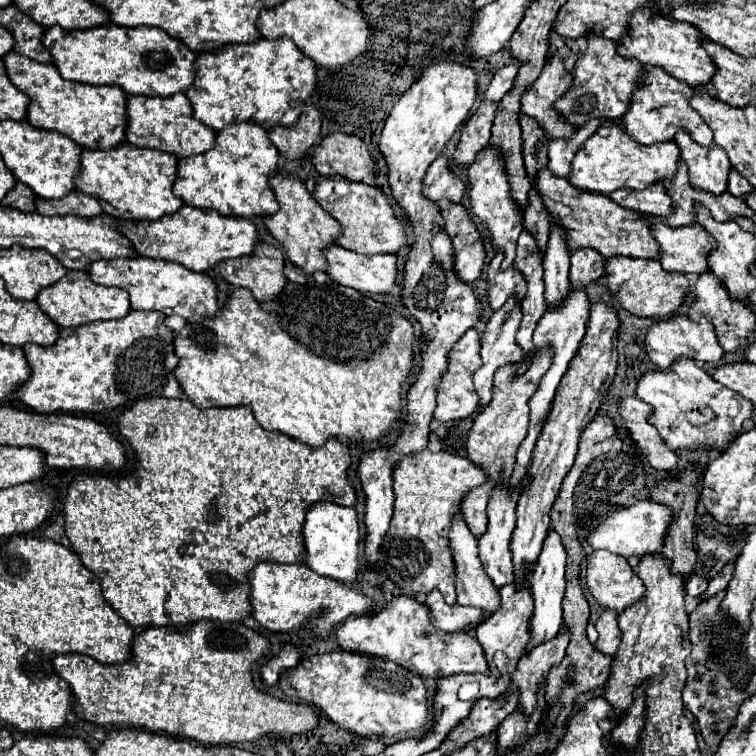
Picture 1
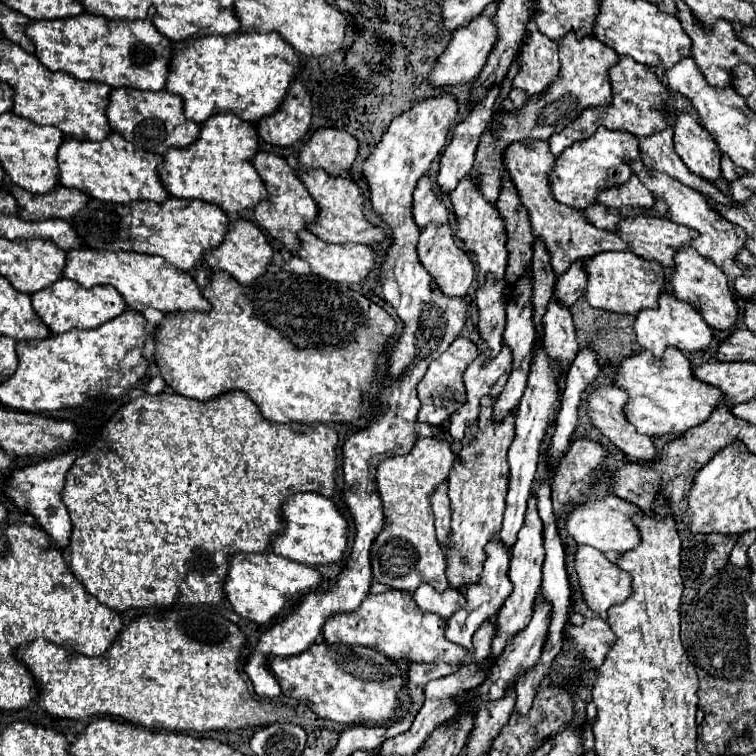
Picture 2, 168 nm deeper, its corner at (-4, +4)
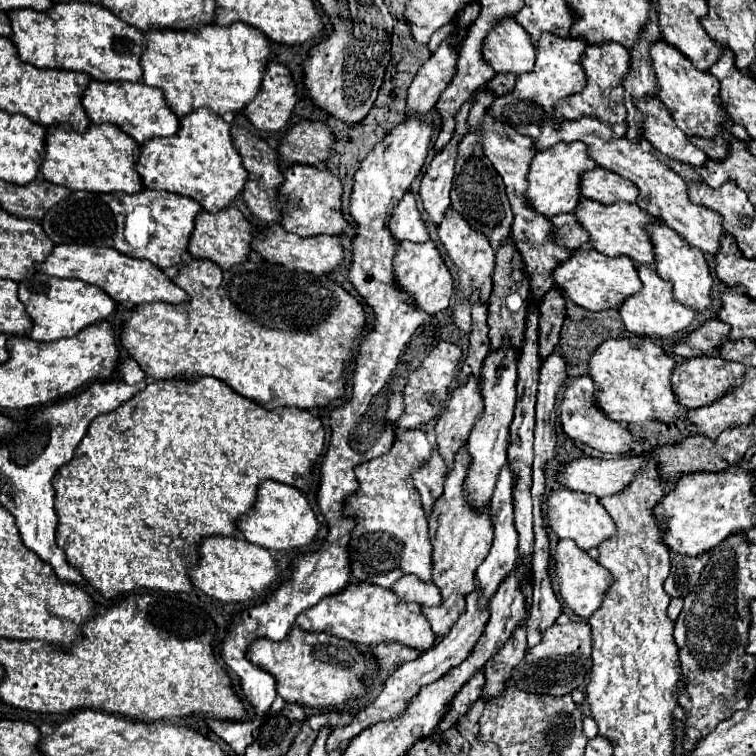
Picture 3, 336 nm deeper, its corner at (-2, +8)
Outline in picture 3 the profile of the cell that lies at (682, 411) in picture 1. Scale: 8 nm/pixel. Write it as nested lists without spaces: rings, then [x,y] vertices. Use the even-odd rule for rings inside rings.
[[[615,338],[605,340],[595,356],[589,360],[589,376],[595,384],[595,400],[603,414],[615,422],[675,422],[685,420],[683,408],[671,390],[671,370],[675,368],[673,356],[651,338]]]

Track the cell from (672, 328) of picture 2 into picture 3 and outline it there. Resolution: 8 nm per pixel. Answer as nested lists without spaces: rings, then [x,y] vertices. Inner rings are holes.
[[[637,264],[637,272],[639,272],[639,278],[643,282],[641,286],[641,292],[635,294],[635,296],[629,296],[621,306],[619,306],[619,314],[621,314],[621,320],[627,328],[627,332],[635,334],[635,336],[649,336],[649,338],[669,338],[669,336],[675,336],[677,332],[685,330],[689,326],[689,322],[697,316],[695,310],[687,308],[685,304],[679,304],[675,298],[673,298],[673,292],[671,292],[671,284],[665,280],[659,278],[659,274],[651,268],[651,266],[645,266],[645,264]]]

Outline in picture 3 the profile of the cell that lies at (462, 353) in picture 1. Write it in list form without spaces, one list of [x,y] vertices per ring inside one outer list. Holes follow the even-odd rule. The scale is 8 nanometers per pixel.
[[[439,342],[433,352],[421,362],[421,368],[411,372],[411,378],[407,386],[403,388],[403,402],[405,402],[405,412],[403,416],[395,422],[397,428],[419,428],[419,424],[431,422],[439,410],[443,408],[443,402],[449,396],[449,386],[455,382],[457,376],[457,364],[461,362],[461,350],[451,344],[451,342]]]

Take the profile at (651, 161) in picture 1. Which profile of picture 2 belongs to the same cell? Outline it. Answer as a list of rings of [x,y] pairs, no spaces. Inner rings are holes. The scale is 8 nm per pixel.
[[[597,128],[591,138],[575,142],[555,160],[553,172],[549,176],[555,200],[575,208],[589,208],[597,202],[597,192],[625,184],[625,180],[633,176],[629,160],[641,160],[637,136],[629,136],[629,132],[611,132],[607,128]]]

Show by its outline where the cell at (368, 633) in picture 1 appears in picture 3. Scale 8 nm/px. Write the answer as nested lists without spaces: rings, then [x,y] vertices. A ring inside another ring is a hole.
[[[349,584],[339,596],[327,596],[319,604],[307,608],[307,612],[301,612],[297,624],[307,632],[327,632],[365,646],[377,646],[381,642],[401,642],[419,650],[435,646],[435,636],[421,608],[399,600],[391,590],[375,584]]]

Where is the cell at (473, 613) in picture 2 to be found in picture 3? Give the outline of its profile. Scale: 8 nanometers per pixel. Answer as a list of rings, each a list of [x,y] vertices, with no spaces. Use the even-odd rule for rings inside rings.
[[[471,592],[471,594],[467,596],[467,610],[465,610],[463,616],[459,616],[459,620],[453,624],[449,636],[443,638],[443,640],[439,640],[439,642],[435,644],[435,648],[423,652],[419,658],[415,658],[415,660],[411,660],[411,662],[399,662],[399,664],[397,664],[397,668],[395,668],[395,670],[389,674],[389,678],[385,680],[383,690],[381,690],[381,694],[375,698],[375,702],[371,702],[367,708],[363,708],[347,726],[335,728],[335,730],[331,732],[331,736],[329,736],[329,740],[327,740],[329,750],[339,748],[343,742],[351,740],[355,734],[359,734],[361,730],[365,730],[367,726],[371,726],[371,724],[375,724],[375,722],[391,720],[391,718],[395,718],[395,716],[401,716],[401,714],[405,712],[405,708],[407,708],[407,702],[421,690],[421,686],[427,686],[427,684],[439,680],[443,674],[447,674],[451,668],[459,666],[459,664],[467,658],[467,654],[469,654],[471,648],[477,644],[477,640],[479,640],[479,636],[481,636],[481,632],[483,632],[483,624],[487,624],[487,620],[489,620],[489,612],[477,608],[477,598],[479,598],[477,592]]]

